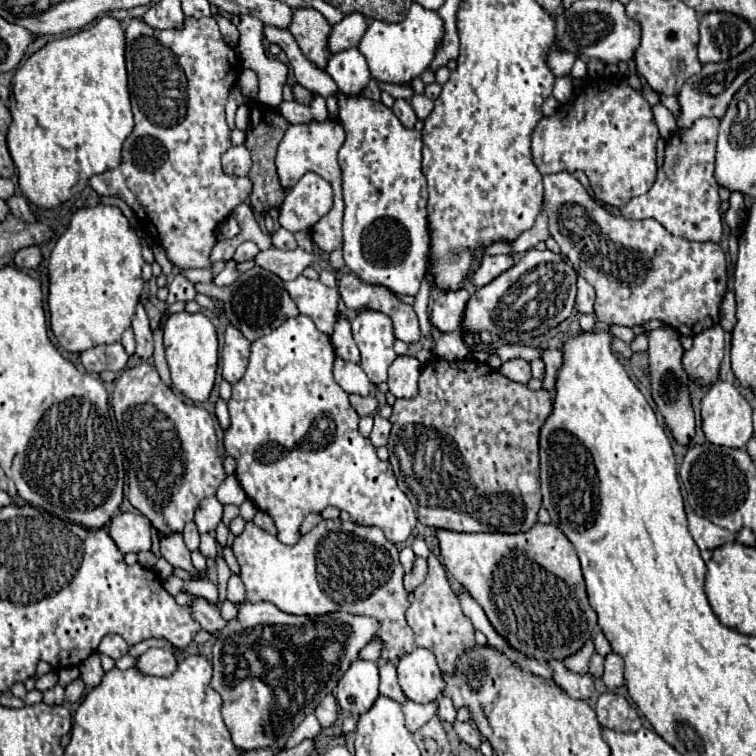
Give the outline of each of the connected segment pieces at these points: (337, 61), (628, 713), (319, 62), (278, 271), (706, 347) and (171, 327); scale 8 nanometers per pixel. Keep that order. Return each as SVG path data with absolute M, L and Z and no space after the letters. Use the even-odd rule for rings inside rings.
M357 47L335 53L325 67L325 73L337 83L345 95L357 95L371 79L367 61Z
M603 693L597 699L595 711L597 711L597 721L601 723L601 727L613 729L613 731L623 731L623 733L637 731L641 727L637 709L623 695Z
M293 9L293 21L289 25L291 35L295 37L303 55L315 63L317 67L325 67L329 61L329 53L325 53L325 37L329 37L329 23L327 19L315 9Z
M271 247L267 251L259 251L259 255L255 257L255 263L271 273L275 273L277 277L281 277L283 281L291 281L297 275L303 273L305 267L315 265L317 261L321 261L321 255L317 251L305 251L301 247L293 249L293 251L283 251L277 247Z
M715 325L705 333L693 337L693 347L683 355L683 369L699 385L711 383L719 375L719 363L723 359L723 329Z
M175 313L165 323L165 357L171 369L171 381L177 391L181 391L187 399L195 403L203 403L209 399L219 359L219 343L213 323L203 313Z

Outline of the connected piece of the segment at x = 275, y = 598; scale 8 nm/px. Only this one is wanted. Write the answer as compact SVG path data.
M323 519L315 529L305 533L297 545L283 545L275 535L265 533L261 527L251 521L245 525L245 531L235 537L233 553L241 565L241 581L245 583L247 599L251 603L269 601L281 611L291 615L325 615L325 613L351 613L351 615L369 615L379 621L375 639L383 643L381 659L397 661L399 657L413 651L413 631L405 621L405 611L409 607L409 593L403 587L403 567L399 563L399 549L391 543L379 527L365 527L353 521L343 523L341 519Z

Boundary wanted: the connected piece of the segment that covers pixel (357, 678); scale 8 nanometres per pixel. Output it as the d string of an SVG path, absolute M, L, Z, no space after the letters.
M355 661L341 677L337 691L337 703L343 711L359 717L367 713L379 697L379 669L375 661Z

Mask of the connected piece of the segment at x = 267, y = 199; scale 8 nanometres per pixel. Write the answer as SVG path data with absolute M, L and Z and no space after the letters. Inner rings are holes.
M257 101L249 103L249 127L247 127L247 139L245 139L245 147L251 151L253 157L253 167L249 171L249 179L253 181L253 193L251 193L251 207L265 215L269 213L269 209L279 209L287 191L283 189L283 185L279 183L277 177L277 169L275 169L275 155L277 155L277 145L283 139L285 131L289 129L289 121L273 107L261 105Z

